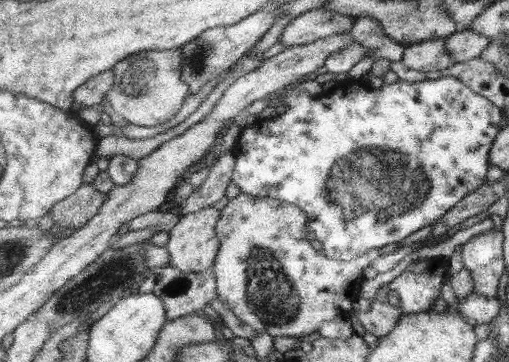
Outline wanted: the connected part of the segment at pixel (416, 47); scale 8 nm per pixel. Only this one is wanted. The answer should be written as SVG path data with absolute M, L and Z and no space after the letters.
M445 38L428 40L404 47L401 62L410 69L429 72L445 71L455 64L455 59L445 51Z

